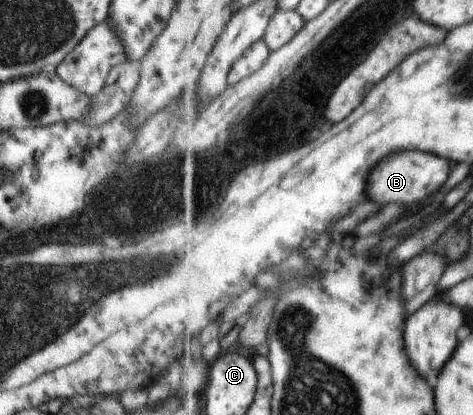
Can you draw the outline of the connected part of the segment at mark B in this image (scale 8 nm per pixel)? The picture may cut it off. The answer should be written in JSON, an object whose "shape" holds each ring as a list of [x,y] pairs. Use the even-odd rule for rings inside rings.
{"shape":[[[404,151],[404,155],[392,155],[372,171],[372,183],[368,183],[368,197],[378,205],[388,203],[414,203],[426,195],[442,189],[450,177],[450,161],[424,151]]]}

